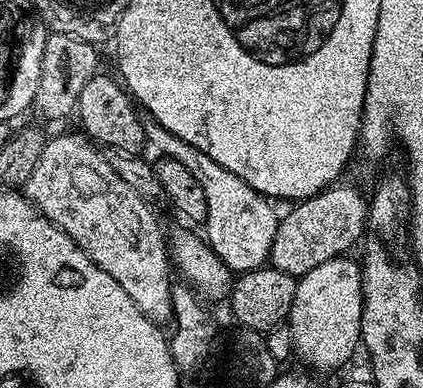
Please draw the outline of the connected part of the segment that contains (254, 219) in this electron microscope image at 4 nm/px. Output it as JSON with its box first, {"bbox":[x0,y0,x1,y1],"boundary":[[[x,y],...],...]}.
{"bbox":[141,115,279,274],"boundary":[[[146,115],[141,121],[145,131],[146,141],[161,151],[162,157],[183,162],[191,174],[203,186],[203,194],[207,194],[207,214],[203,221],[204,235],[207,243],[222,262],[235,274],[250,272],[262,267],[269,259],[271,242],[275,238],[275,230],[279,223],[279,212],[272,208],[270,201],[256,192],[243,178],[231,174],[231,170],[223,170],[219,162],[211,162],[203,150],[183,142],[178,136],[173,136],[166,128],[161,126],[155,117]]]}

